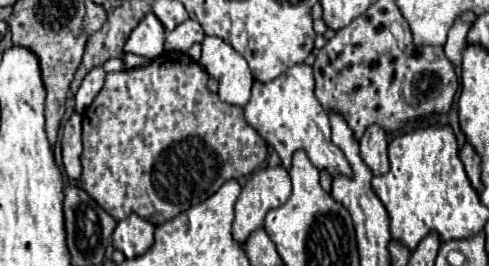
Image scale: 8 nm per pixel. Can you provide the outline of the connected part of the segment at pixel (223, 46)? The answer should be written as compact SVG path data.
M207 36L201 46L203 54L199 64L219 82L219 98L233 106L245 106L253 86L253 76L245 58L217 36Z

